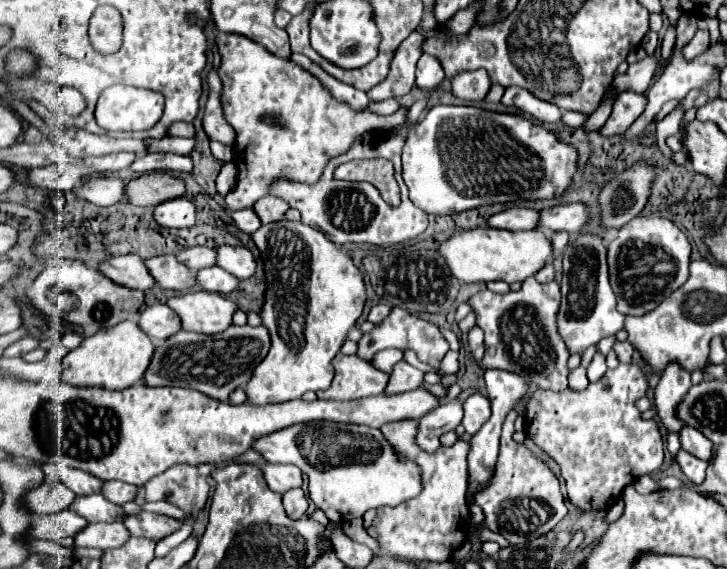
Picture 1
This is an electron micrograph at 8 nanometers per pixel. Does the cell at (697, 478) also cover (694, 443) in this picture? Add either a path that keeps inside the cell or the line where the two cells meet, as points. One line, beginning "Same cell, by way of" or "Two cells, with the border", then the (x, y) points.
Two cells, with the border (681, 449), (689, 452), (692, 456), (696, 456), (696, 458), (700, 458), (700, 460), (709, 462)

